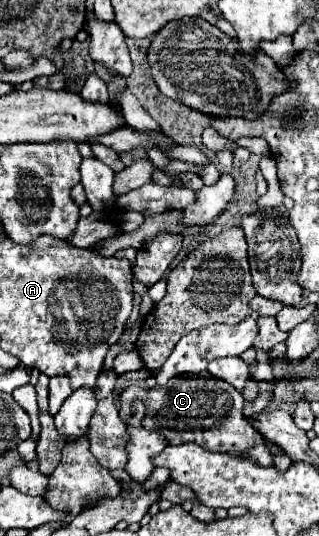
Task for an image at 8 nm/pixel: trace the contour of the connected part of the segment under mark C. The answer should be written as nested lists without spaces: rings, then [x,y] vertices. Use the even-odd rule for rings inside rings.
[[[199,373],[199,375],[177,375],[171,379],[165,387],[155,389],[139,389],[135,385],[129,385],[121,391],[121,409],[119,417],[127,423],[131,419],[131,403],[135,399],[143,399],[143,405],[147,407],[147,417],[143,417],[143,429],[155,431],[163,435],[169,445],[179,445],[187,441],[195,441],[205,449],[211,451],[227,451],[227,453],[247,453],[249,457],[255,457],[261,465],[273,465],[269,447],[243,417],[243,397],[241,393],[231,387],[229,383],[215,379],[213,375]]]

